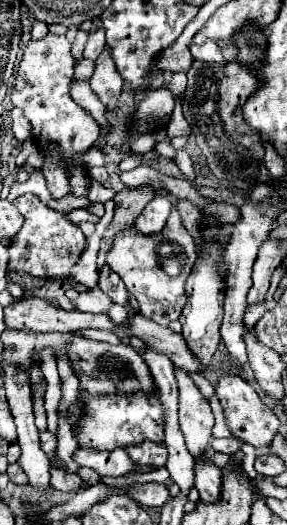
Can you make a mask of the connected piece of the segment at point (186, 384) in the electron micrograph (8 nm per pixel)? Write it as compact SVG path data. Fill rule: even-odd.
M177 369L177 383L179 383L179 425L185 435L189 453L193 455L195 461L199 461L207 451L215 419L207 399L199 393L199 389L181 369Z

